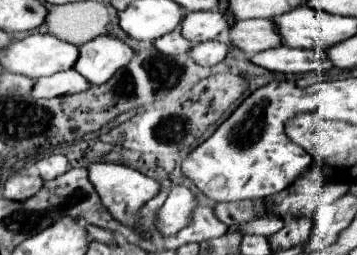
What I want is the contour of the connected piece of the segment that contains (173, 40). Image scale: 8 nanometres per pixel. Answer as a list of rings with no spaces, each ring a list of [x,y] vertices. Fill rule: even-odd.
[[[174,30],[158,40],[154,40],[154,46],[164,52],[164,54],[170,54],[170,56],[176,56],[176,54],[186,54],[190,48],[192,48],[192,42],[182,38],[180,36],[180,30]]]

